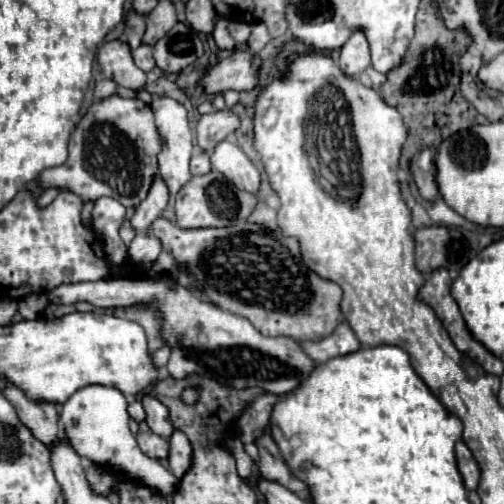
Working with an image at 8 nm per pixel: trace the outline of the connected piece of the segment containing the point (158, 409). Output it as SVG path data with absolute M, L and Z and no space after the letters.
M144 395L142 399L142 405L144 405L144 411L146 411L146 423L148 427L162 435L162 437L170 437L170 433L174 431L170 419L168 419L168 409L158 401L154 399L152 395Z

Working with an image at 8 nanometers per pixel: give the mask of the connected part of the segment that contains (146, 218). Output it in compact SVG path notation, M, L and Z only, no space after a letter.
M156 173L144 203L140 203L140 207L136 207L136 215L130 219L132 227L136 231L146 233L148 227L152 225L152 221L162 215L166 205L168 205L168 187L166 187L164 179L160 179L160 175Z

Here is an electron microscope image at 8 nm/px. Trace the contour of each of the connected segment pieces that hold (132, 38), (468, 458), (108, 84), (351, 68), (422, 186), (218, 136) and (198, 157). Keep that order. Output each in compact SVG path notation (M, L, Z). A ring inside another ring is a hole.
M130 11L126 17L126 27L124 27L124 39L130 45L130 49L136 49L142 43L144 29L146 29L146 17L136 11Z
M464 441L456 443L456 459L458 459L458 469L462 473L464 485L468 489L476 489L478 481L480 481L480 467L478 467L478 461L474 459L472 451L466 447Z
M102 79L102 81L98 81L96 87L94 87L94 97L96 97L96 99L110 97L110 95L116 93L116 89L118 89L118 83L114 83L112 79Z
M354 31L350 35L340 51L338 65L352 79L358 79L366 71L366 67L370 65L370 47L364 31Z
M424 149L418 159L412 161L412 173L418 185L418 191L424 199L436 201L438 199L438 183L436 183L436 165L434 165L436 149Z
M228 109L202 115L196 125L196 145L202 151L212 151L220 141L224 141L232 131L236 131L238 123L238 117Z
M196 153L190 159L190 171L192 175L206 175L210 171L210 159L208 153Z

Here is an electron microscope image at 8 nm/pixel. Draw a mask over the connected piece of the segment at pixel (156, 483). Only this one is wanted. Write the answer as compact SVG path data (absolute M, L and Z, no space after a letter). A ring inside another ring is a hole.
M86 385L78 389L64 403L60 421L66 437L70 439L78 455L94 463L102 463L112 469L118 469L118 473L128 473L128 477L140 479L144 485L152 487L160 495L172 495L178 479L160 461L150 459L140 451L136 437L130 433L130 427L128 427L130 417L126 407L128 407L128 401L120 391L104 385Z

